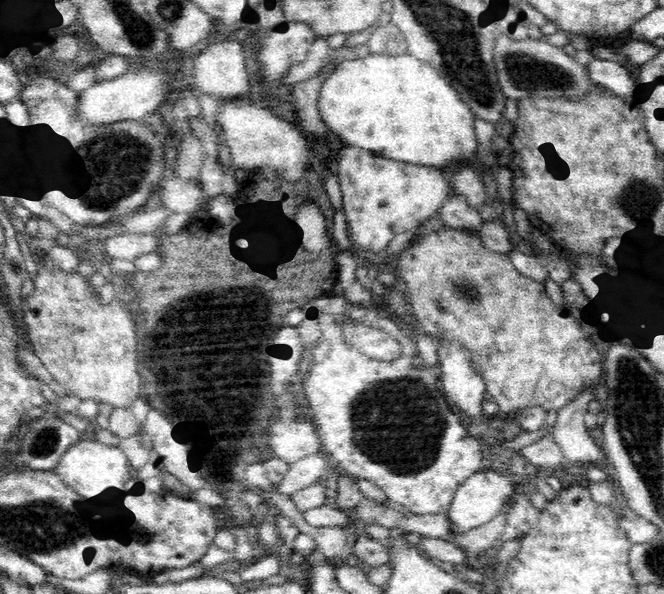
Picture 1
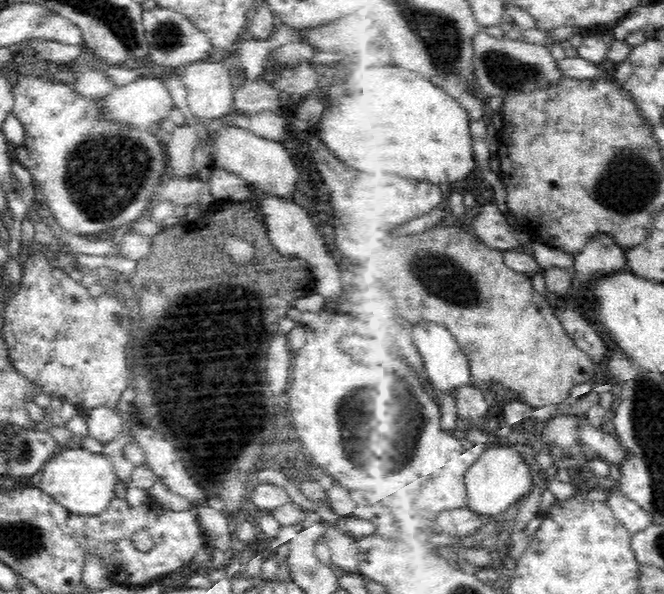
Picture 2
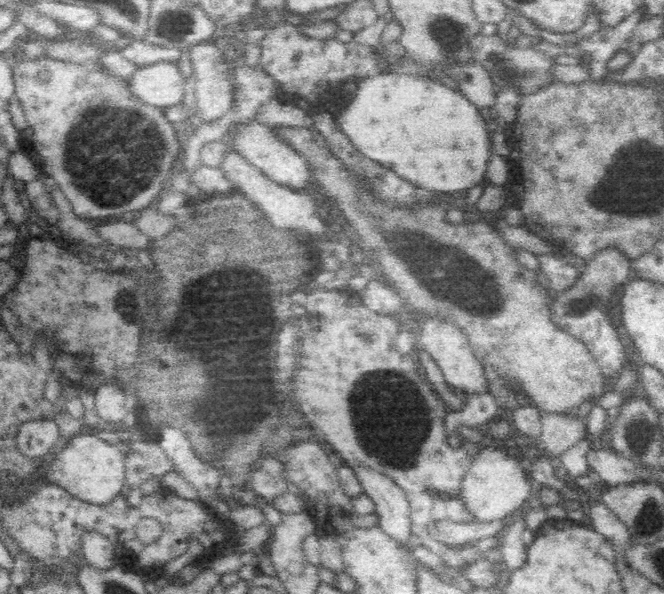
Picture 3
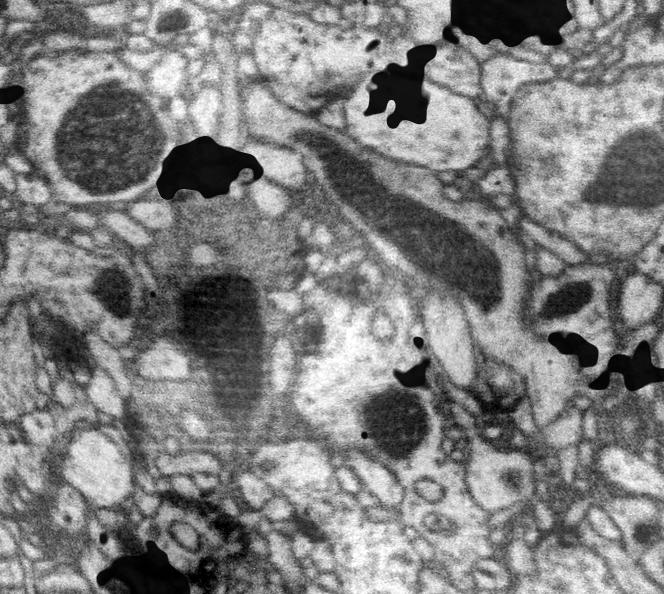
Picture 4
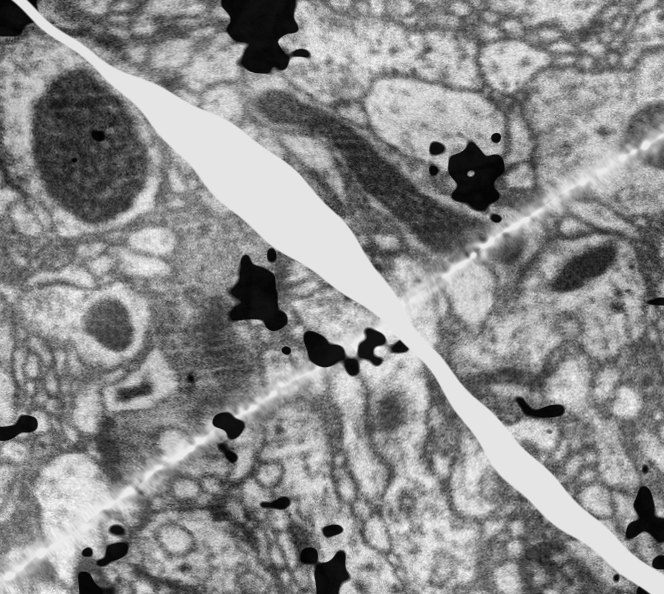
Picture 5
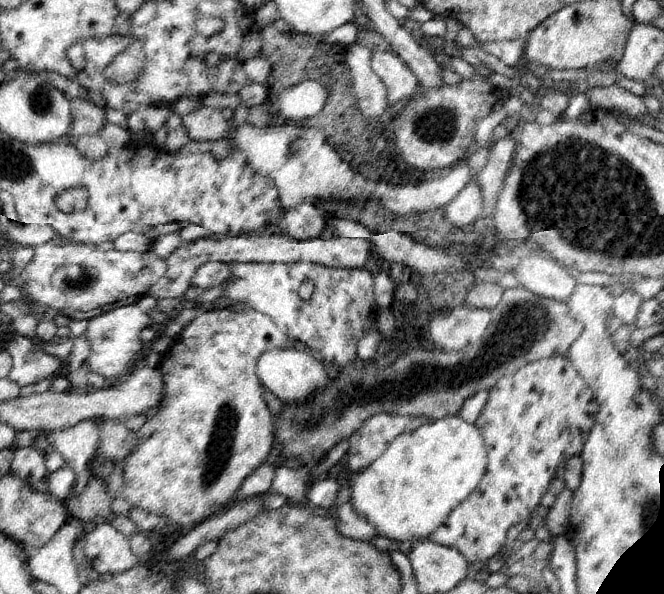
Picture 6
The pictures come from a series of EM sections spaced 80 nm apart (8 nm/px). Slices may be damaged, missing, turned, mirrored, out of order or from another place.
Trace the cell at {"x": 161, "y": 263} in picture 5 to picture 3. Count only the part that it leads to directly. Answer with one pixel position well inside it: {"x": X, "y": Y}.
{"x": 122, "y": 235}

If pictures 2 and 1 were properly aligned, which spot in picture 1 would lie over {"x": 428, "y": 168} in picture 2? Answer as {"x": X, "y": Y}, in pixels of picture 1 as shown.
{"x": 436, "y": 160}

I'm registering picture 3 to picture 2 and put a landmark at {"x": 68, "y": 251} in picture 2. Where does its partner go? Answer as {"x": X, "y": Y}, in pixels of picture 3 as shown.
{"x": 77, "y": 237}

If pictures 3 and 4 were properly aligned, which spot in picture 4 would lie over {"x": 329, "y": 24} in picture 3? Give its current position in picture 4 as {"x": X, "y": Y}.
{"x": 326, "y": 16}

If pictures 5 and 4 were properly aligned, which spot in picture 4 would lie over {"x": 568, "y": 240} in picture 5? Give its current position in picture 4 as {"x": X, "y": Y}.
{"x": 541, "y": 275}

